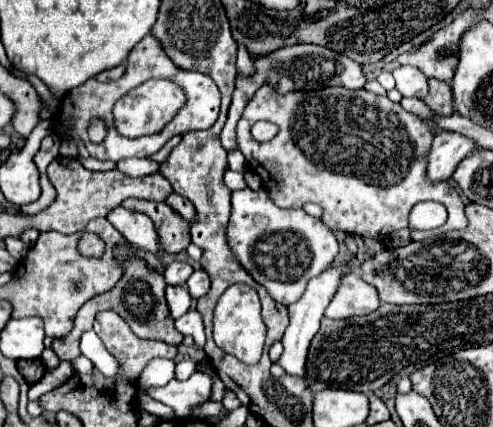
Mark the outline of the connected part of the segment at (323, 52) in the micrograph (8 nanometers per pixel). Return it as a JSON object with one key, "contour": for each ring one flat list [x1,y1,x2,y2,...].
{"contour":[[296,44,296,46,288,46,282,50,276,50,268,56,262,58,252,58,254,66,256,66,256,74,250,78,236,78,236,90,232,94,232,104,228,110,228,120,222,128,220,140,222,146,226,150,236,148,236,122,242,116,242,110,246,106,246,100,250,96,254,96,254,92,258,90,258,86,262,86,262,82,270,82,272,86,278,86,278,90,286,92,286,90,316,90,318,86,344,86,350,90,358,90,364,86,366,78,362,72,362,66,358,62,354,62,352,58,338,54,330,48,324,46,316,46,316,44]]}

